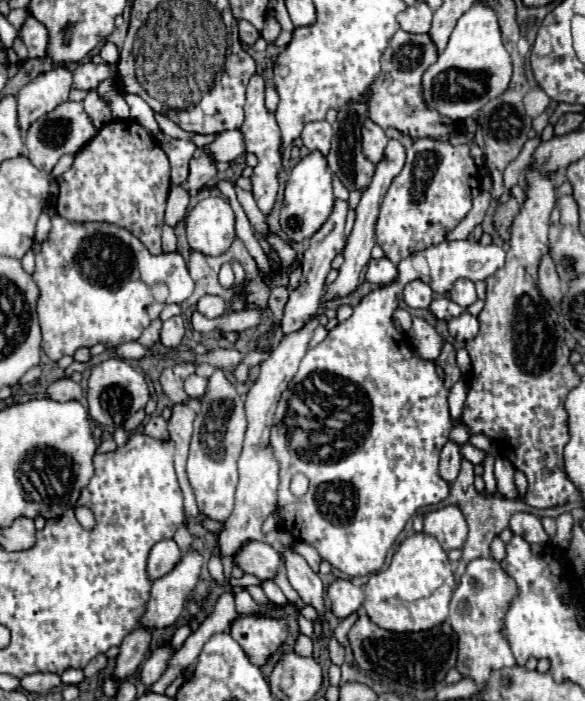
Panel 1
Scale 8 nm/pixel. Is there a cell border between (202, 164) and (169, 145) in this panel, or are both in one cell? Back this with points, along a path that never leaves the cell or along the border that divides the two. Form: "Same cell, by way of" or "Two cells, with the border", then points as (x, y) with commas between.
Two cells, with the border (184, 186), (189, 176), (190, 162), (200, 152)

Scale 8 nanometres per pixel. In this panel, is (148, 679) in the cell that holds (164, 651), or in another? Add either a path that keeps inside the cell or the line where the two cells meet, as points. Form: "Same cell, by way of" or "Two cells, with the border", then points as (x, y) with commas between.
Same cell, by way of (154, 665)

